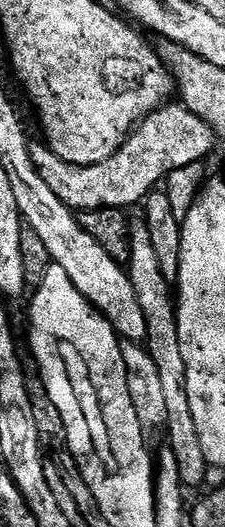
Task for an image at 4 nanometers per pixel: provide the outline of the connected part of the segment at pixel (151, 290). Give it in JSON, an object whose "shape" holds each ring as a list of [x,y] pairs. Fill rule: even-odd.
{"shape":[[[139,219],[131,226],[131,261],[125,267],[137,291],[137,303],[141,303],[141,312],[145,315],[146,346],[153,363],[157,363],[161,383],[164,385],[166,409],[165,433],[169,435],[168,446],[174,451],[178,470],[186,488],[199,486],[207,477],[209,466],[205,459],[204,448],[197,434],[197,425],[189,408],[187,372],[185,358],[181,355],[181,335],[179,334],[179,315],[177,297],[172,282],[161,275],[161,266],[157,263],[157,254],[153,251],[153,242],[149,239],[147,222]]]}

